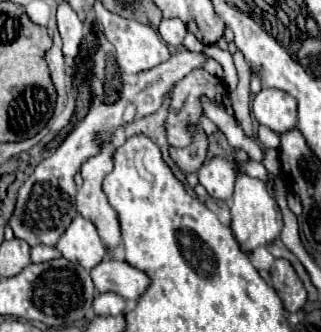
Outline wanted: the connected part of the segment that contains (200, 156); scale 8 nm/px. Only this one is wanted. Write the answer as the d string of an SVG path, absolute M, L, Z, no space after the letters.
M194 127L194 137L196 141L184 149L170 149L170 157L182 167L184 173L192 173L198 171L198 167L204 163L206 159L206 149L208 149L208 139L206 133L200 127Z

